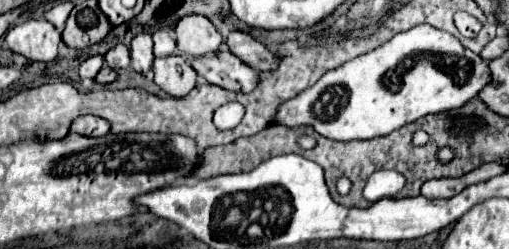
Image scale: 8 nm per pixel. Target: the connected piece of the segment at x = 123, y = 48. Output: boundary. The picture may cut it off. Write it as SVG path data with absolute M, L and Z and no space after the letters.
M115 45L113 49L107 51L105 61L111 69L125 69L129 67L129 47L127 45Z

